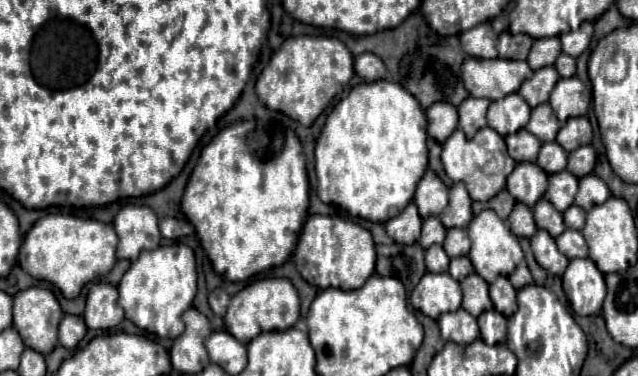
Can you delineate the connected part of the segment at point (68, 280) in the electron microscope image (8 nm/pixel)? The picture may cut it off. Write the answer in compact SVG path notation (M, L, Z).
M56 213L46 215L32 225L20 247L18 263L28 275L50 281L64 293L64 297L72 299L88 281L98 275L106 275L114 267L117 245L118 237L112 225L96 219Z

